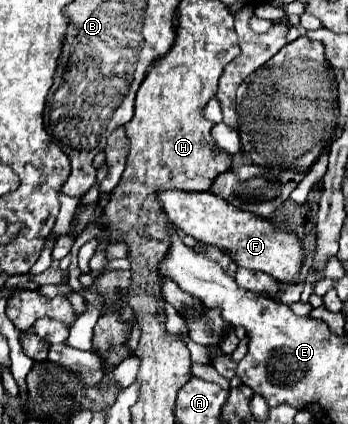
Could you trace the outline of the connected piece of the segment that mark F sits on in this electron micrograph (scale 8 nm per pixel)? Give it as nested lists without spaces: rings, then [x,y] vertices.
[[[162,191],[158,193],[158,199],[162,201],[164,211],[178,229],[206,245],[216,245],[226,253],[230,251],[238,267],[270,273],[278,283],[298,283],[300,267],[304,265],[304,245],[300,243],[296,233],[282,231],[270,219],[242,211],[212,193]]]

